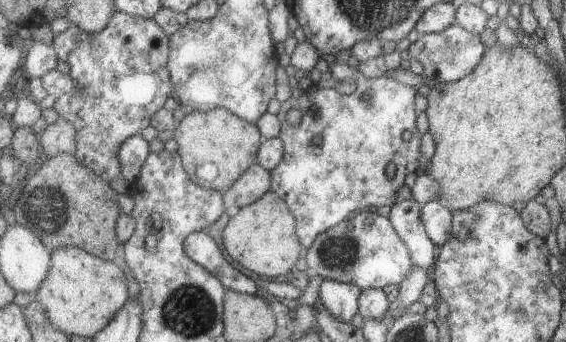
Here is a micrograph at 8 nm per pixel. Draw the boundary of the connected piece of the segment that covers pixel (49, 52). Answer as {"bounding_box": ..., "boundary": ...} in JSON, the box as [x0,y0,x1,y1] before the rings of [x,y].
{"bounding_box":[25,42,61,79],"boundary":[[[32,42],[27,50],[25,69],[29,79],[45,77],[50,71],[57,69],[61,63],[55,44]]]}

